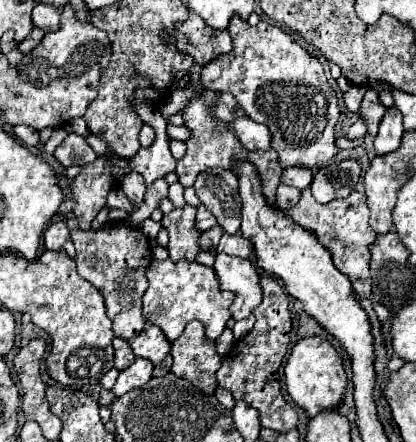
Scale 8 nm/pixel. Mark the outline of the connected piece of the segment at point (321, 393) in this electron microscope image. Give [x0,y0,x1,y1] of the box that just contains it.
[284,337,348,417]

